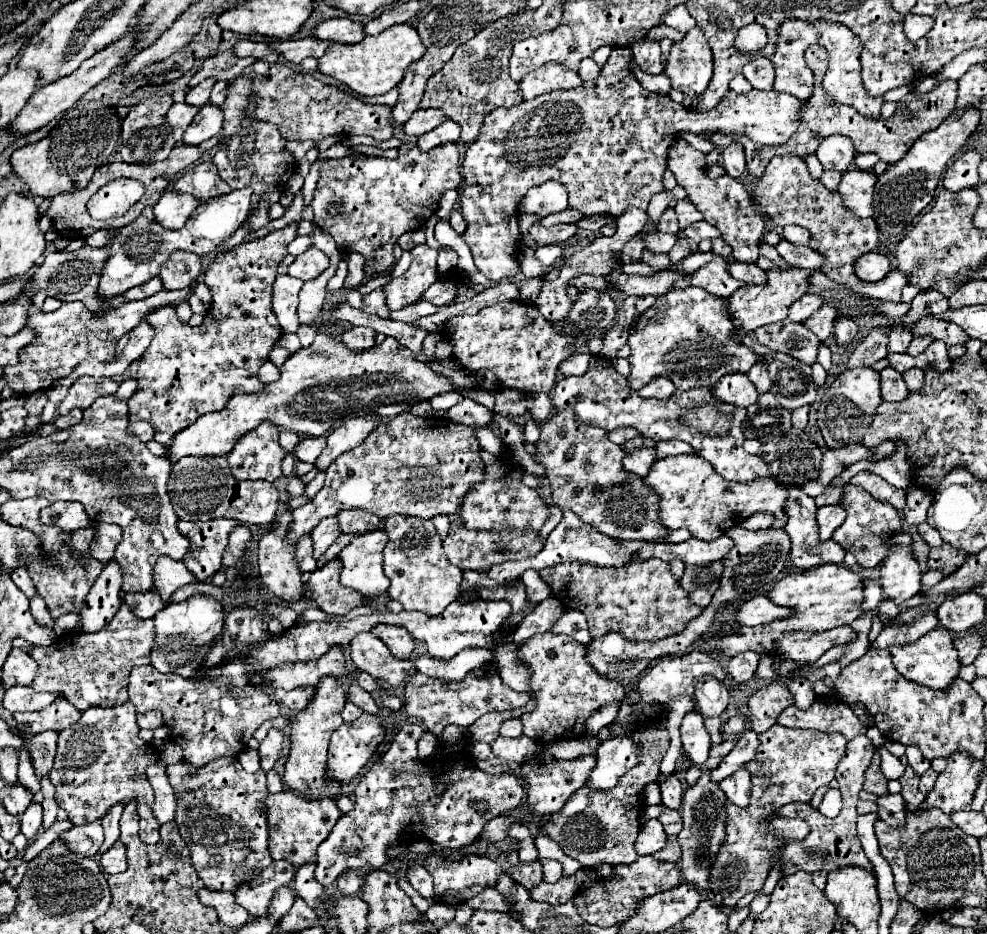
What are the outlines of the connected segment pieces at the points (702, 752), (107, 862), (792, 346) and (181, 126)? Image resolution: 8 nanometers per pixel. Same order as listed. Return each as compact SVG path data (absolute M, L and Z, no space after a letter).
M692 710L682 720L682 748L694 764L704 764L710 752L710 734L704 728L704 718L700 712Z
M120 840L110 850L100 854L100 866L106 874L118 874L126 870L126 848Z
M784 319L777 323L762 326L756 330L756 338L762 346L788 354L804 364L816 362L816 350L820 340L802 323Z
M172 104L172 108L170 108L166 118L168 118L168 124L172 126L176 144L182 144L182 134L184 134L186 126L192 122L192 118L196 114L198 114L196 106L190 106L190 104Z

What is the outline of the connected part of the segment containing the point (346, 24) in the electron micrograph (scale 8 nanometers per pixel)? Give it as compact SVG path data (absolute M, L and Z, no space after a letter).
M332 18L332 20L322 20L312 30L312 36L320 40L328 40L328 42L356 44L366 36L366 32L362 22L354 22L350 18Z

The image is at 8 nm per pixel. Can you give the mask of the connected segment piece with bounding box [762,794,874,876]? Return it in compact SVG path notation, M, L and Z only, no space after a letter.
M844 794L844 808L840 810L840 814L836 818L826 818L824 814L820 814L820 810L812 808L810 804L802 804L802 802L790 802L786 806L782 806L782 810L774 810L770 816L766 816L766 820L762 820L762 824L770 824L774 818L800 818L806 820L810 826L810 834L804 840L796 840L792 844L782 846L782 854L774 856L772 866L780 866L782 876L786 874L794 874L798 870L804 872L832 872L832 870L840 870L844 866L860 866L864 870L874 870L872 862L868 860L868 856L864 854L858 834L856 834L856 802L858 802L858 794Z

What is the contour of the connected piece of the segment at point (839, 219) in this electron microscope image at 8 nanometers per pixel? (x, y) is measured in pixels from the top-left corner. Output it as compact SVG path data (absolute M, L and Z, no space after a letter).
M774 156L764 176L754 184L752 198L758 204L758 210L762 210L762 214L768 216L774 224L798 224L810 230L810 248L826 256L826 264L822 270L826 276L830 276L830 280L840 282L850 290L876 300L900 300L900 292L908 284L908 276L898 269L890 272L880 282L862 282L858 280L858 276L854 276L854 260L874 250L874 244L878 244L876 222L872 218L850 216L850 212L842 204L840 194L826 190L826 186L820 180L814 180L804 160L800 160L798 156Z

